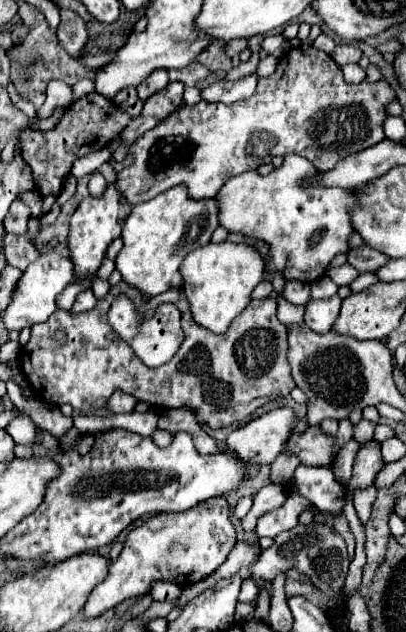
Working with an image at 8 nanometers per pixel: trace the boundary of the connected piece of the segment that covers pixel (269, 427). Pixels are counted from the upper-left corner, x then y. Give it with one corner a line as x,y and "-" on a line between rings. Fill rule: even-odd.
290,407
272,409
242,429
236,429
226,439
226,449
252,465
270,465
290,439
296,413

